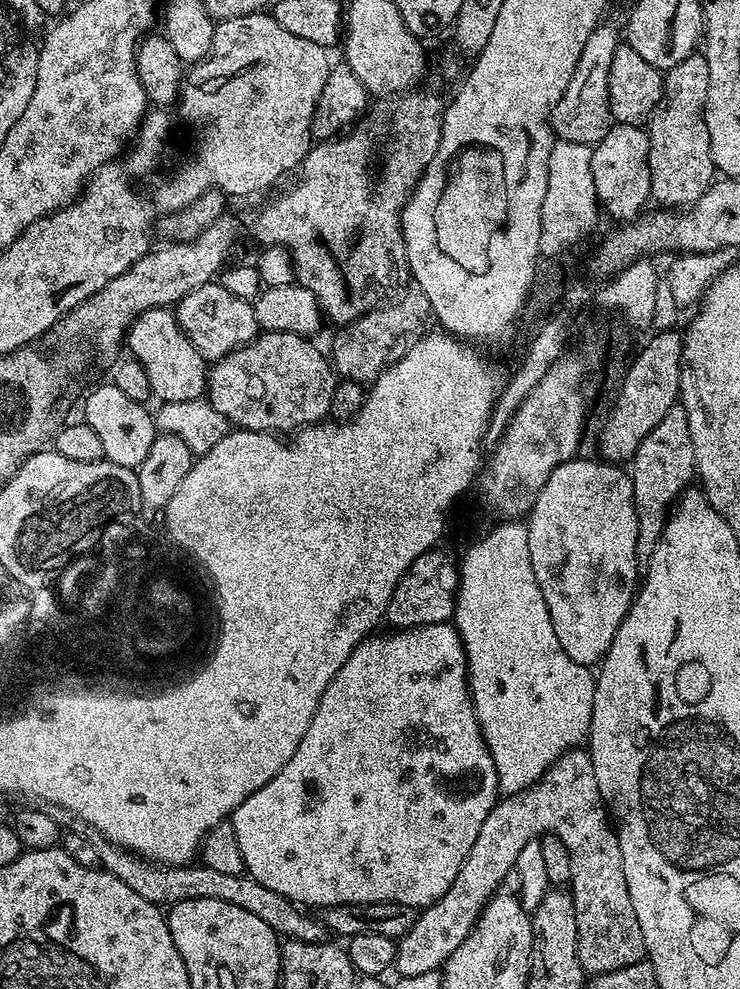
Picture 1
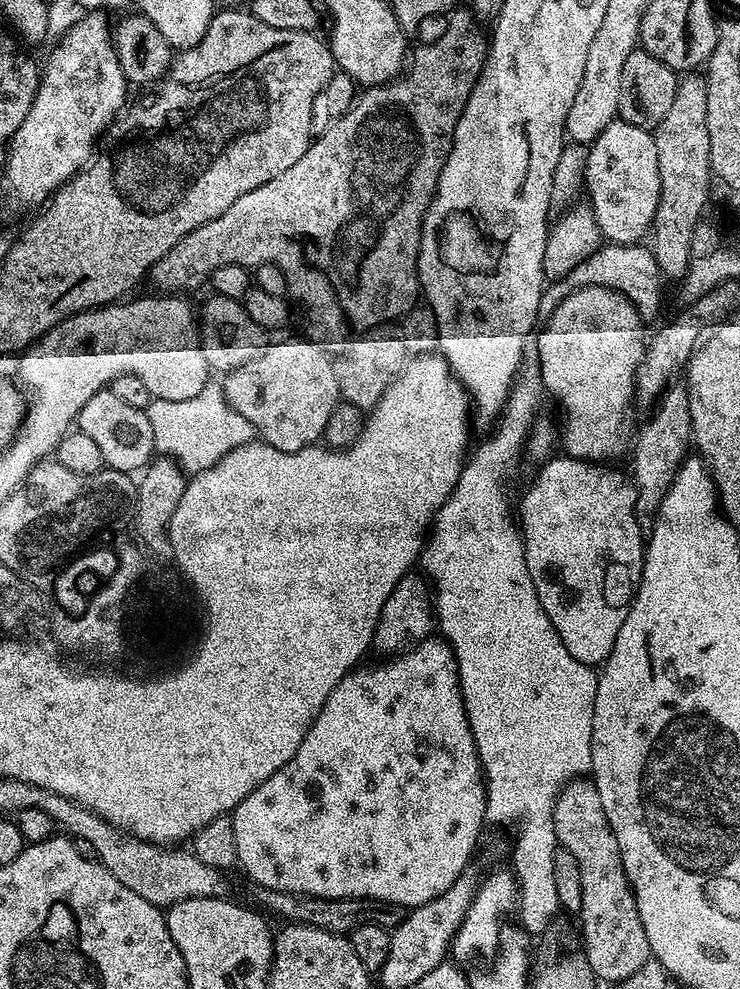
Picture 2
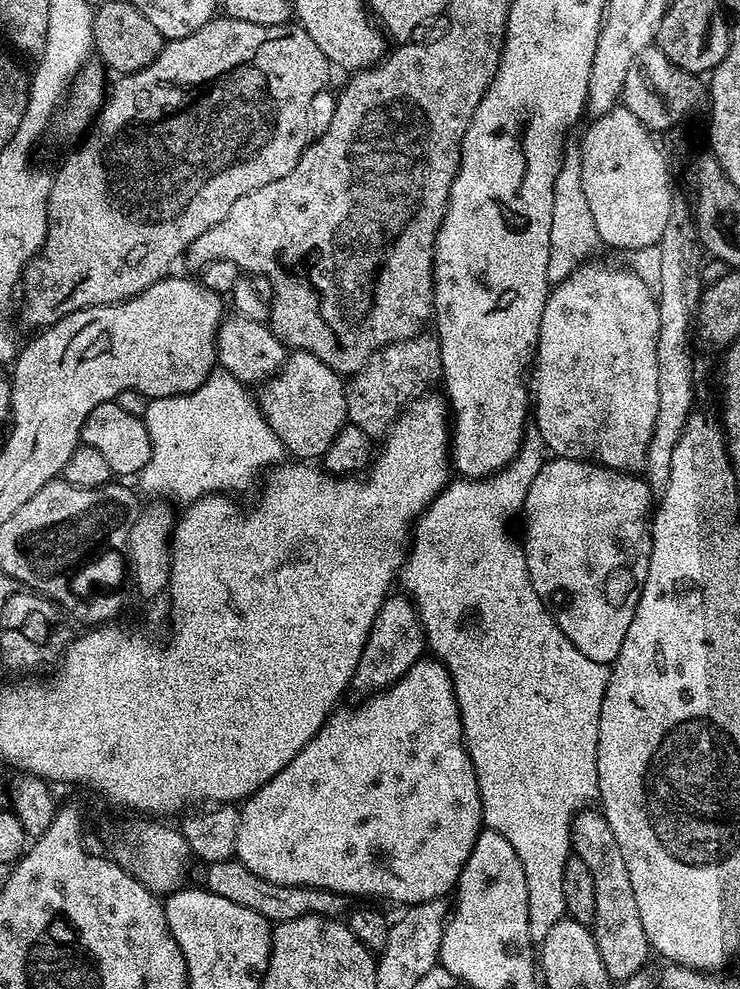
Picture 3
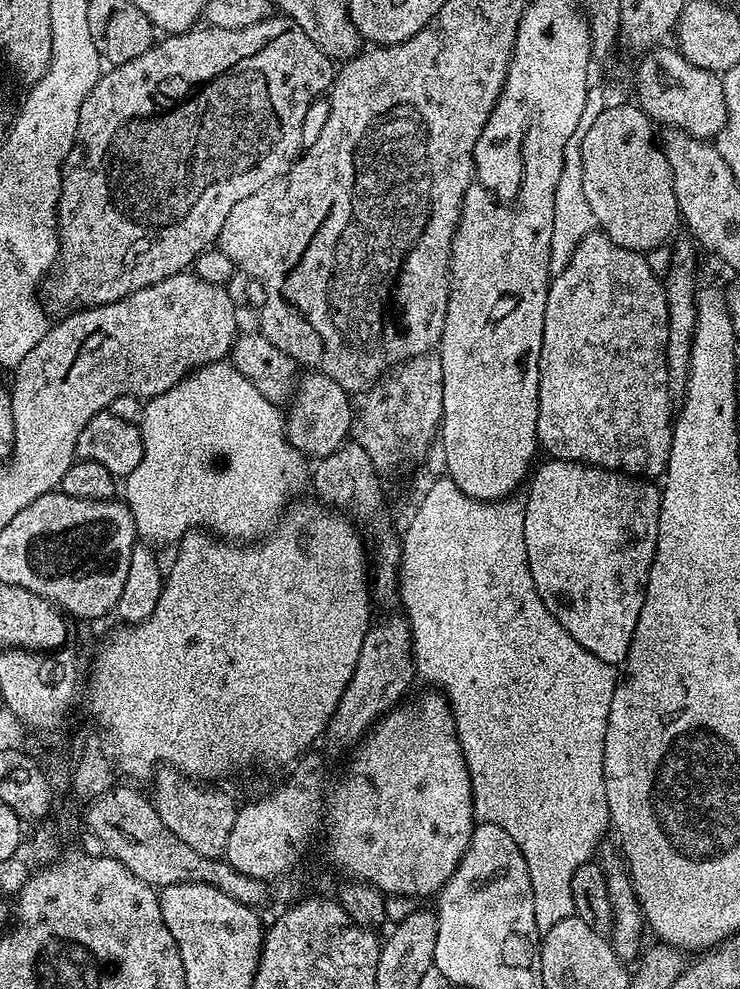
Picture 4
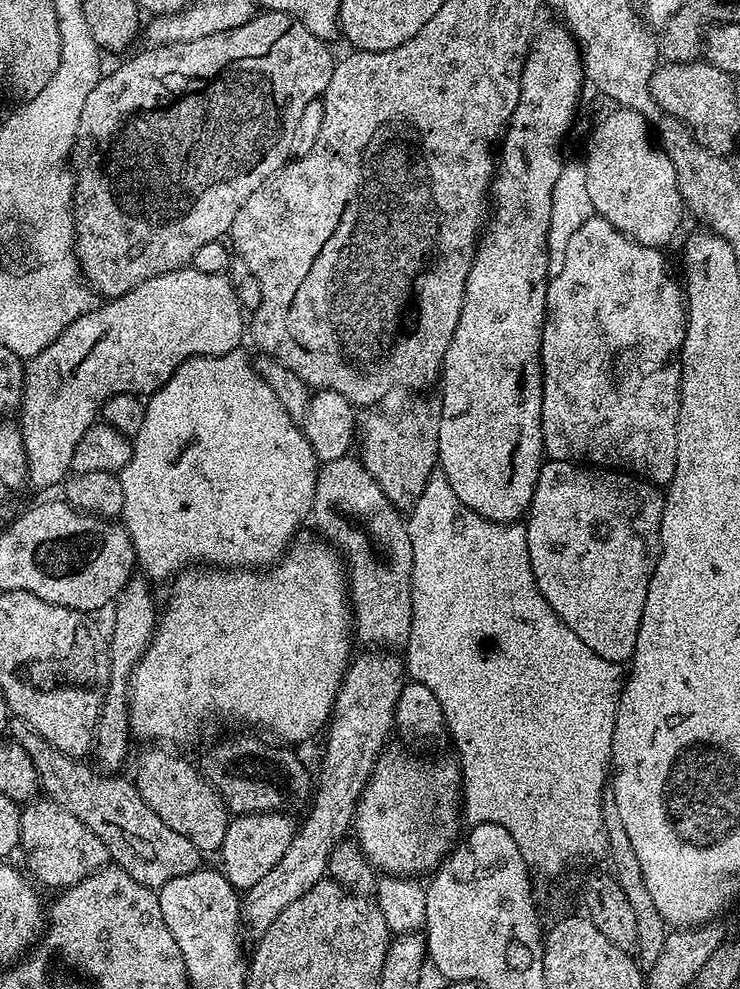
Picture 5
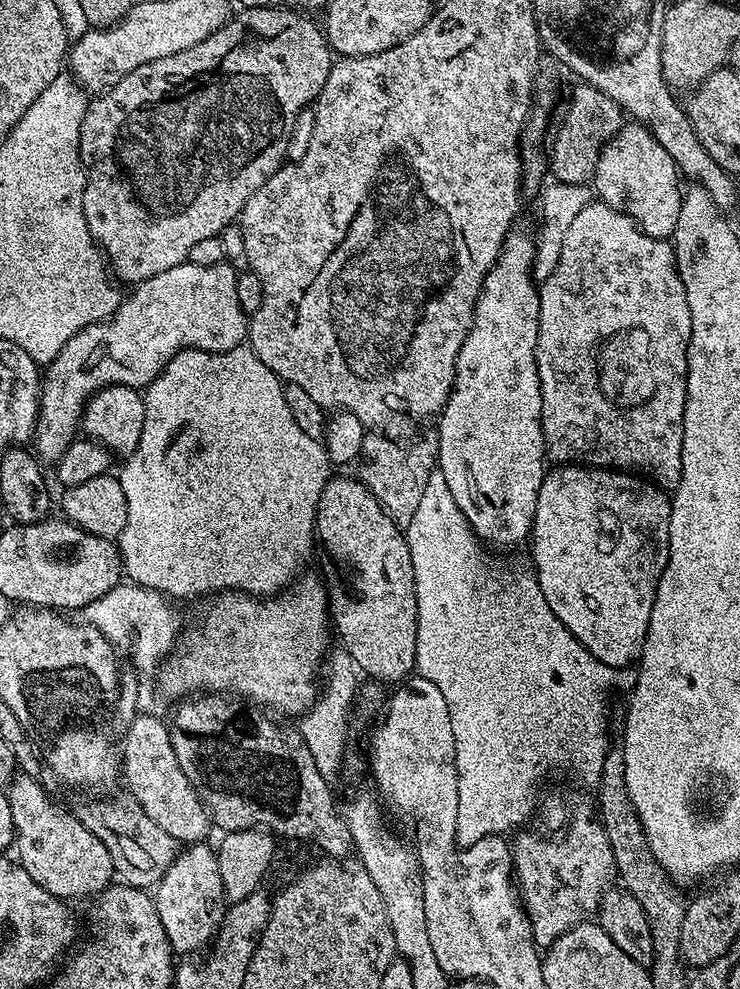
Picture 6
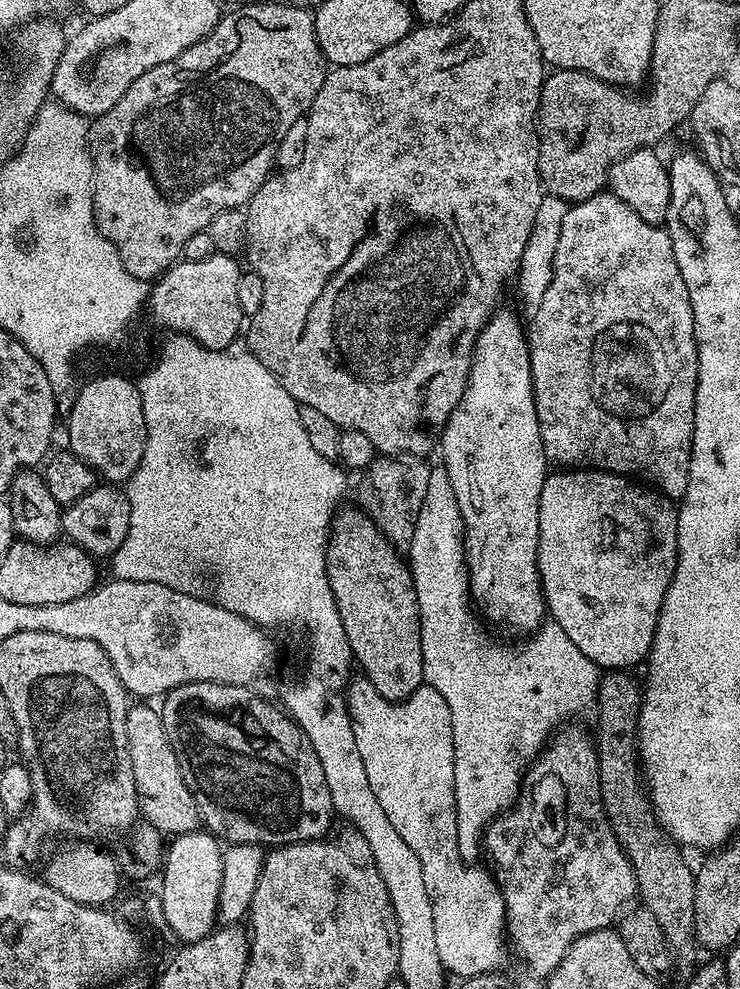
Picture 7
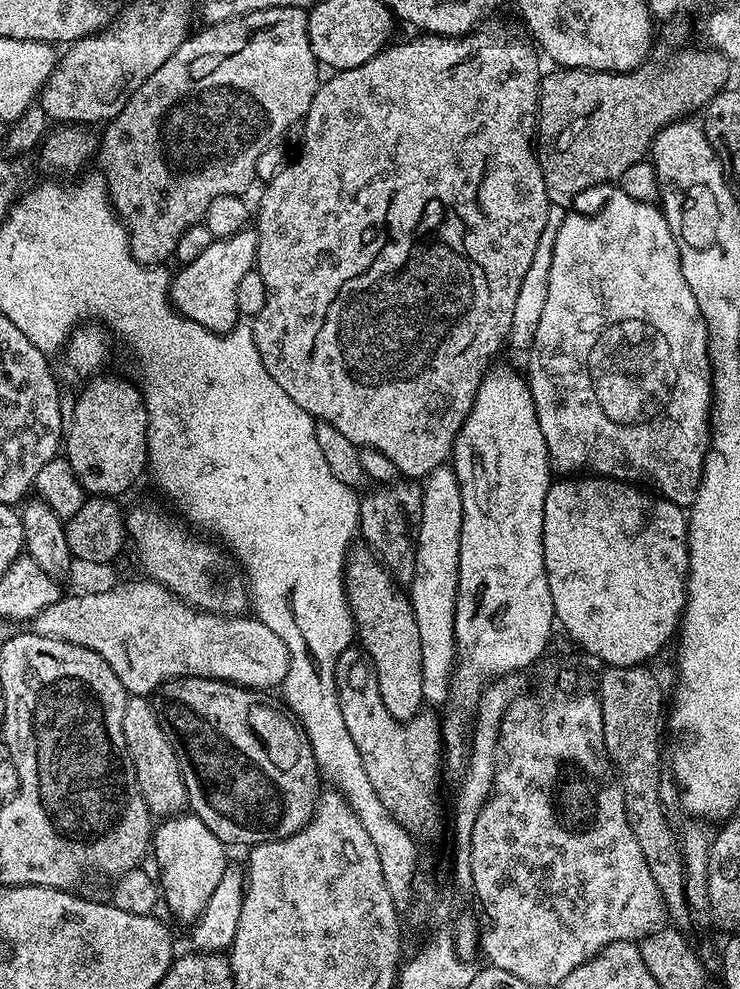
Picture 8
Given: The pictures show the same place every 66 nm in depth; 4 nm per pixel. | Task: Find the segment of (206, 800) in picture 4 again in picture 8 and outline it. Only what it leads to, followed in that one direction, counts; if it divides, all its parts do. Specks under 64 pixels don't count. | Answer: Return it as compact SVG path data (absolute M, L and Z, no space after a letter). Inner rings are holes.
M129 695L126 710L122 710L122 734L126 734L126 746L136 771L138 790L149 813L156 818L183 813L188 802L188 791L182 778L178 754L174 754L174 746L170 738L166 738L149 697Z

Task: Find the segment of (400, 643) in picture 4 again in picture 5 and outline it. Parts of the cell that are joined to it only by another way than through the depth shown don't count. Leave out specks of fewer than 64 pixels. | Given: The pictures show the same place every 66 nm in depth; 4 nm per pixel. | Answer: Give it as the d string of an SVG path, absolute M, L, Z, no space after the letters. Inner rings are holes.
M364 650L351 661L348 673L340 683L332 715L326 725L328 741L324 744L324 761L320 764L320 780L314 784L312 809L304 825L295 829L282 862L254 886L246 889L240 906L240 922L249 941L255 942L270 930L274 918L306 894L319 880L328 876L330 854L336 843L349 835L356 803L376 761L388 731L396 724L396 707L406 683L406 664L392 650Z

